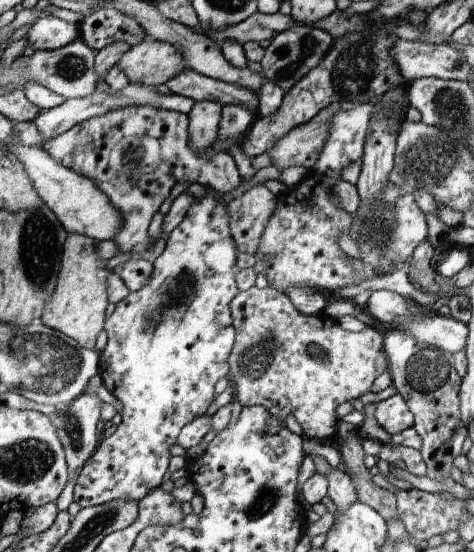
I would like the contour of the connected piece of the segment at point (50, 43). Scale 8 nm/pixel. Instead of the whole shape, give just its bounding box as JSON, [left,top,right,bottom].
[27,16,80,51]

